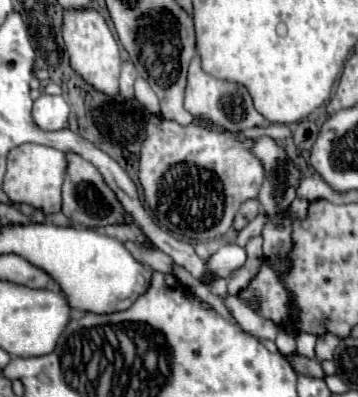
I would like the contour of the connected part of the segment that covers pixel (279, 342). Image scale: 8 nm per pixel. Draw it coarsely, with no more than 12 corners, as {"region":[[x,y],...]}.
{"region":[[285,331],[275,343],[283,355],[296,350],[296,340]]}

